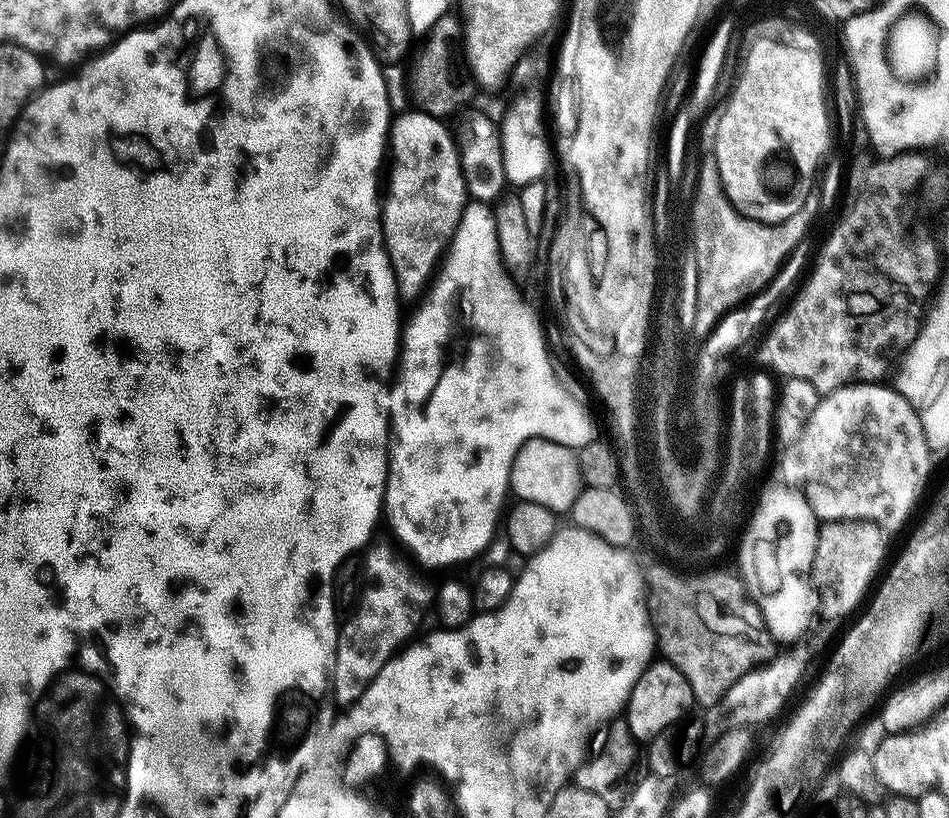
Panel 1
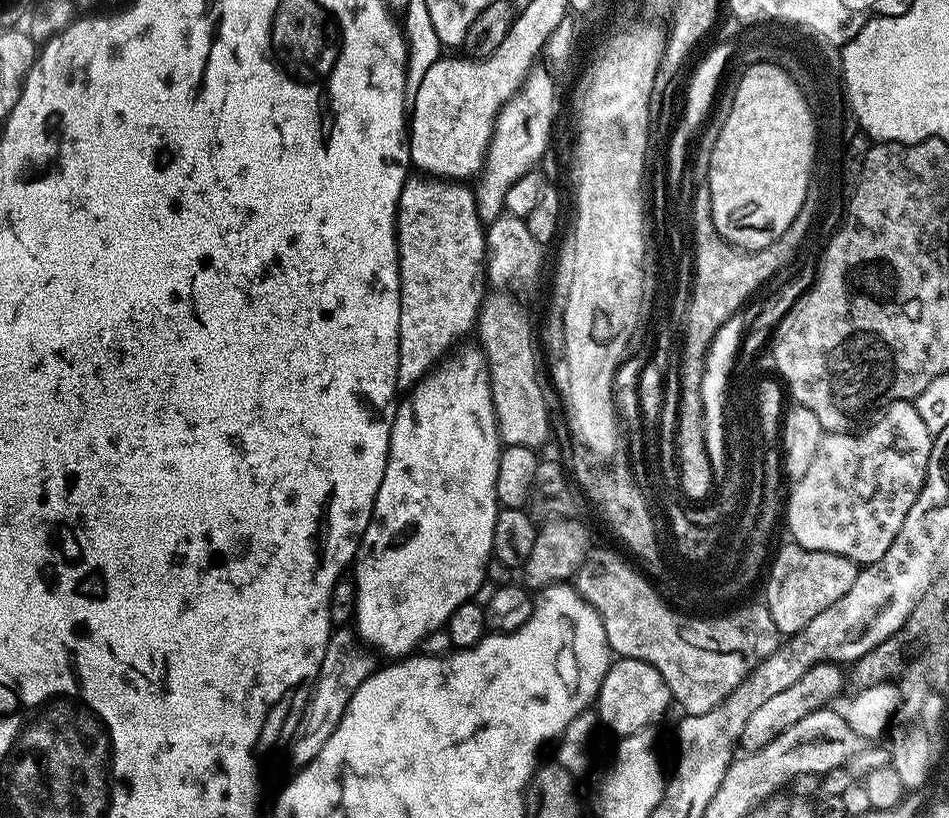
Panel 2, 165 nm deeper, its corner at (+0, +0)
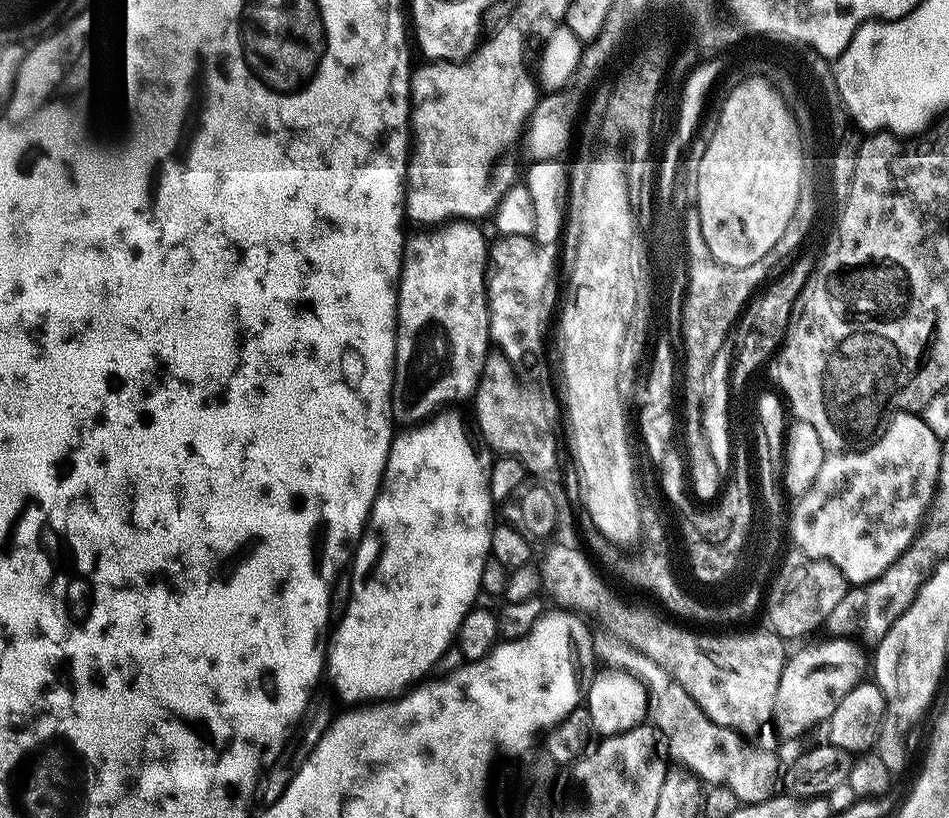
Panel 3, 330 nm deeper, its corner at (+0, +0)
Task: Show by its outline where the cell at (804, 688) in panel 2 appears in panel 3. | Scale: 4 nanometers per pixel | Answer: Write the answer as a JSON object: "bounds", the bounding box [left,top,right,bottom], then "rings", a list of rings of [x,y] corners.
{"bounds":[772,638,870,740],"rings":[[[833,638],[834,640],[820,640],[817,644],[808,644],[800,648],[796,653],[789,655],[784,662],[782,678],[778,682],[778,694],[774,698],[774,710],[772,711],[772,724],[776,732],[784,740],[796,740],[803,732],[811,730],[815,724],[823,725],[834,714],[834,706],[854,690],[865,679],[864,671],[869,671],[870,660],[864,657],[861,645],[852,638]]]}

